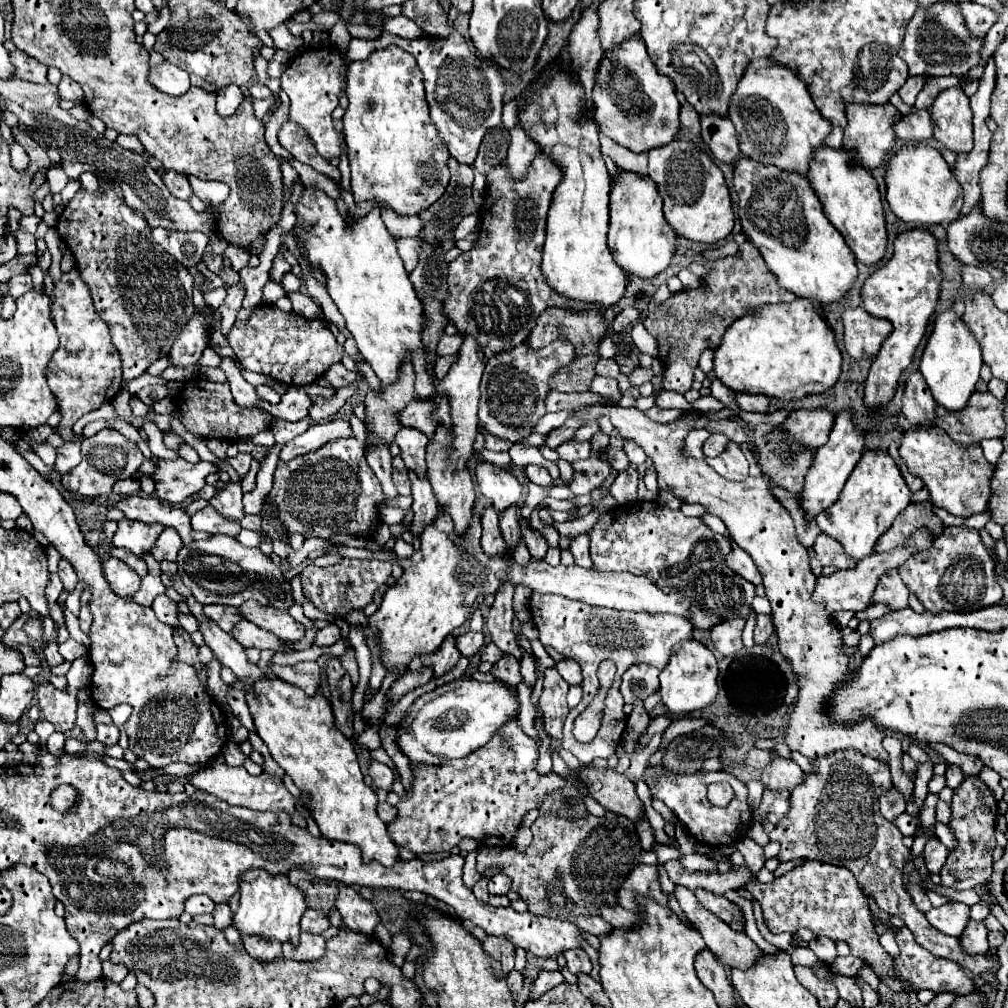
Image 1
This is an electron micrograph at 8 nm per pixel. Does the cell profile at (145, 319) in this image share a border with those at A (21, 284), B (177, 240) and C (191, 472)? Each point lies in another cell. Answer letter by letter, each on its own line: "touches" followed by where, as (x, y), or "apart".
A: apart
B: touches (166, 250)
C: apart

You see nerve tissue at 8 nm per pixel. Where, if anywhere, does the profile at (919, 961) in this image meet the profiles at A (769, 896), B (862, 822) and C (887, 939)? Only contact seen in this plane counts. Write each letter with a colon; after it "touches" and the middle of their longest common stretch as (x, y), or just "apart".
A: touches (896, 975)
B: touches (936, 954)
C: touches (897, 944)

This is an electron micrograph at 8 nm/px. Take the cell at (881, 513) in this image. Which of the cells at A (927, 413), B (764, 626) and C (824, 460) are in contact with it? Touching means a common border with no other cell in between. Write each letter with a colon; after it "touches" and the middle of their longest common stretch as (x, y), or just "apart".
A: apart
B: apart
C: touches (843, 486)

